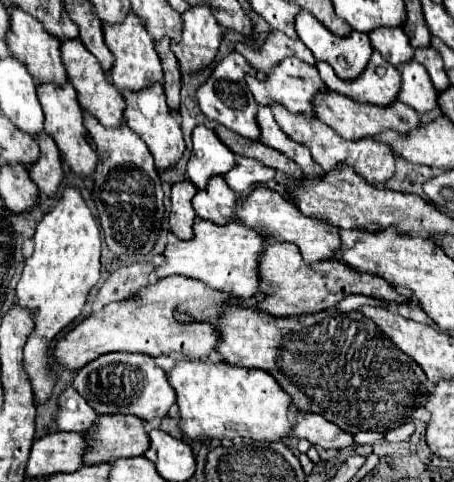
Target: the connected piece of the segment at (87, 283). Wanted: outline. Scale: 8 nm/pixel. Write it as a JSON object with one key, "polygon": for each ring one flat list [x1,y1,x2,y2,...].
{"polygon":[[65,188,59,204,37,224,33,242,33,256,25,260,25,268,17,284,17,304,27,308,35,322,35,330,25,344,23,368,31,380,35,404,47,404,57,382,57,374,49,368,49,346,53,338,81,314,91,288,99,282,99,224,91,216,91,210,77,188]]}

